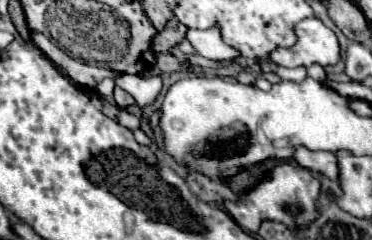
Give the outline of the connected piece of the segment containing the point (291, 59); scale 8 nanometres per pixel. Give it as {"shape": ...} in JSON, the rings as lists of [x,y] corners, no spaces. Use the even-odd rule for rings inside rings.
{"shape":[[[309,17],[295,25],[297,41],[293,47],[277,47],[271,51],[271,61],[283,67],[309,67],[319,63],[323,67],[335,65],[339,55],[339,43],[331,29],[327,29],[319,19]]]}

